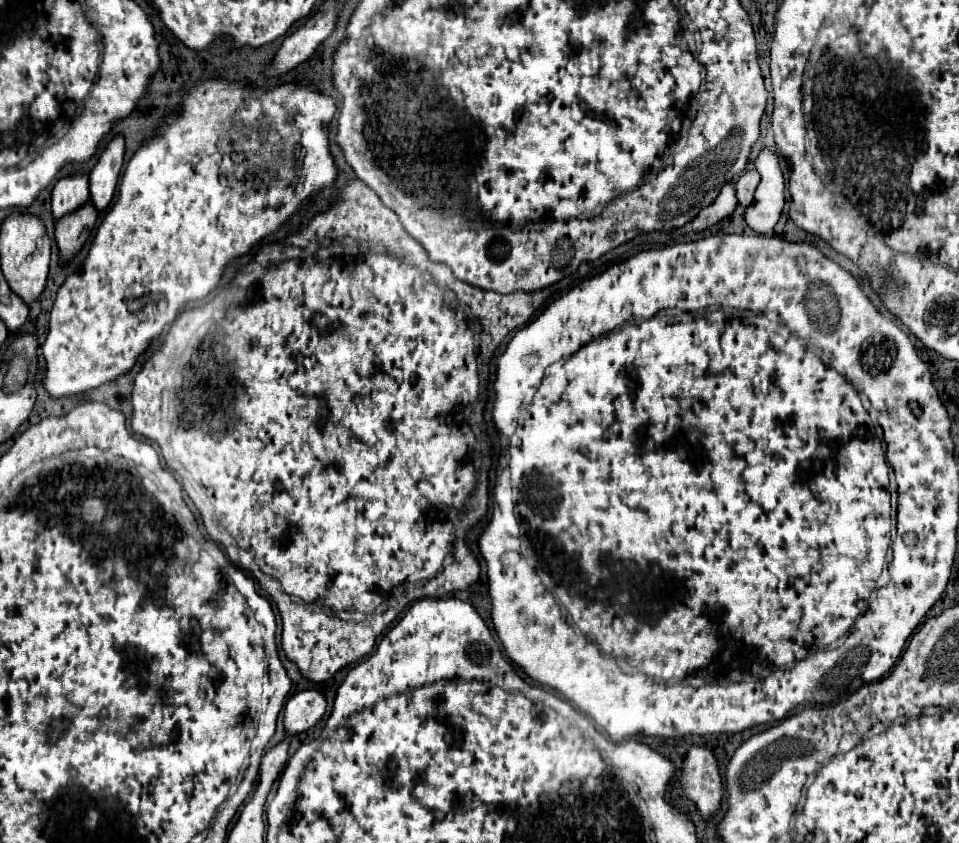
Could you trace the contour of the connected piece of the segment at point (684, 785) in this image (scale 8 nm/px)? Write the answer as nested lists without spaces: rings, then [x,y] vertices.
[[[699,746],[689,748],[689,754],[683,762],[681,784],[675,790],[675,796],[679,794],[685,794],[689,800],[693,800],[705,818],[717,812],[723,798],[723,782],[711,750]]]

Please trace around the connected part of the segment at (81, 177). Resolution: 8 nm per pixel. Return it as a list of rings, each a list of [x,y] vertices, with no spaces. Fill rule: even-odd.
[[[75,172],[57,180],[51,192],[53,218],[59,220],[61,214],[69,214],[71,210],[77,210],[87,200],[89,200],[89,174],[87,172]]]

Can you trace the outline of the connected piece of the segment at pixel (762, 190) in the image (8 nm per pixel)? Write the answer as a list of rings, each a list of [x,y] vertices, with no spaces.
[[[761,148],[755,168],[761,174],[761,182],[755,190],[755,200],[745,210],[747,224],[759,232],[769,234],[779,222],[783,204],[785,204],[785,180],[779,168],[779,156],[771,148]]]

